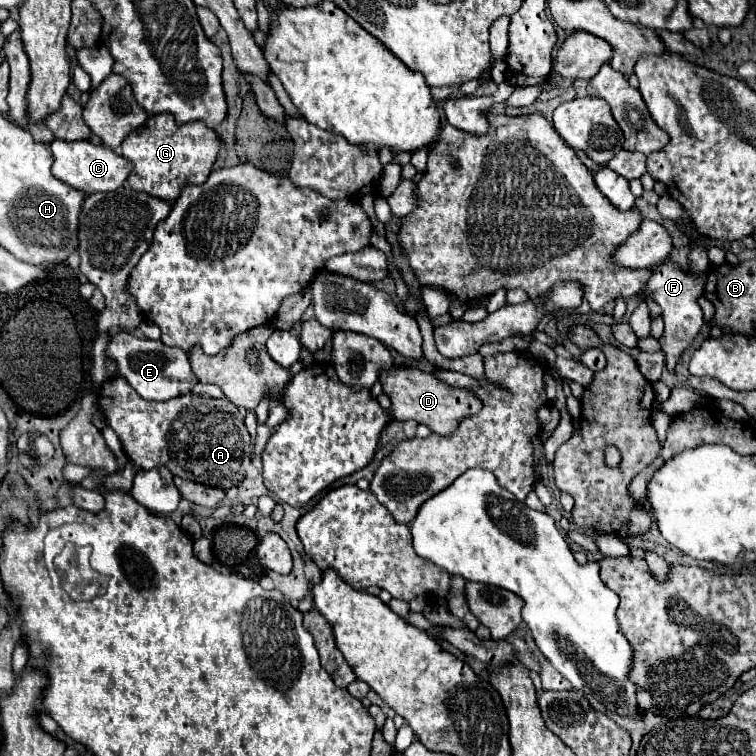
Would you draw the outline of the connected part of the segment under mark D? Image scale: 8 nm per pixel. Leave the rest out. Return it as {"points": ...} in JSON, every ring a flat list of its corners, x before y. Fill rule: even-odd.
{"points":[[391,367,389,373,379,377,383,393,391,399,391,415,395,421,417,421,425,423,431,431,439,435,449,435,457,429,459,421,465,415,473,415,481,409,481,401,471,395,467,389,453,389,441,381,437,381,431,373,425,373,417,367]]}

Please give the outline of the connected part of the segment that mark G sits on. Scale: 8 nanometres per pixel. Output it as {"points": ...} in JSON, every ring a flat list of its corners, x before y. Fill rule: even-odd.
{"points":[[161,113,161,115,151,115,147,119,147,123,143,123,139,129,129,133,121,147,123,147,123,157,133,163,133,171,129,173,129,179,127,179,129,185,133,189,145,191,153,197,159,197,159,199,165,199,165,201,175,201,183,187,201,185,201,183,207,181,207,177,211,173,211,167,217,159,217,153,221,149,221,139,215,131,209,131,209,127,205,127,205,123,177,125,173,115]]}

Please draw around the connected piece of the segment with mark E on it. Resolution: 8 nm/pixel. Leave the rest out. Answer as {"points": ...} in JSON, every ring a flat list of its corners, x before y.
{"points":[[119,331,109,339,105,359,113,359,117,363,115,377,127,379,129,385,147,401,167,401,179,397,181,393,191,391,197,383,197,377,191,373,189,357,181,349,167,347,161,341,141,339,129,331]]}

